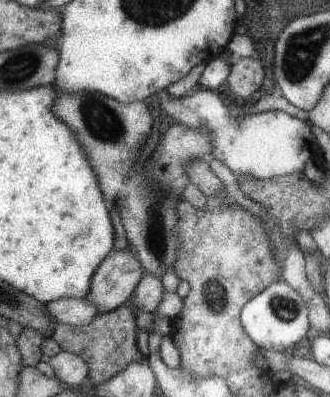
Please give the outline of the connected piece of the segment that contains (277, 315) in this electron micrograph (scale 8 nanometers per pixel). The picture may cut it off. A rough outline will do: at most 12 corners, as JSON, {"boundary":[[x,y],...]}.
{"boundary":[[282,279],[243,307],[247,334],[284,352],[314,333],[309,307]]}

